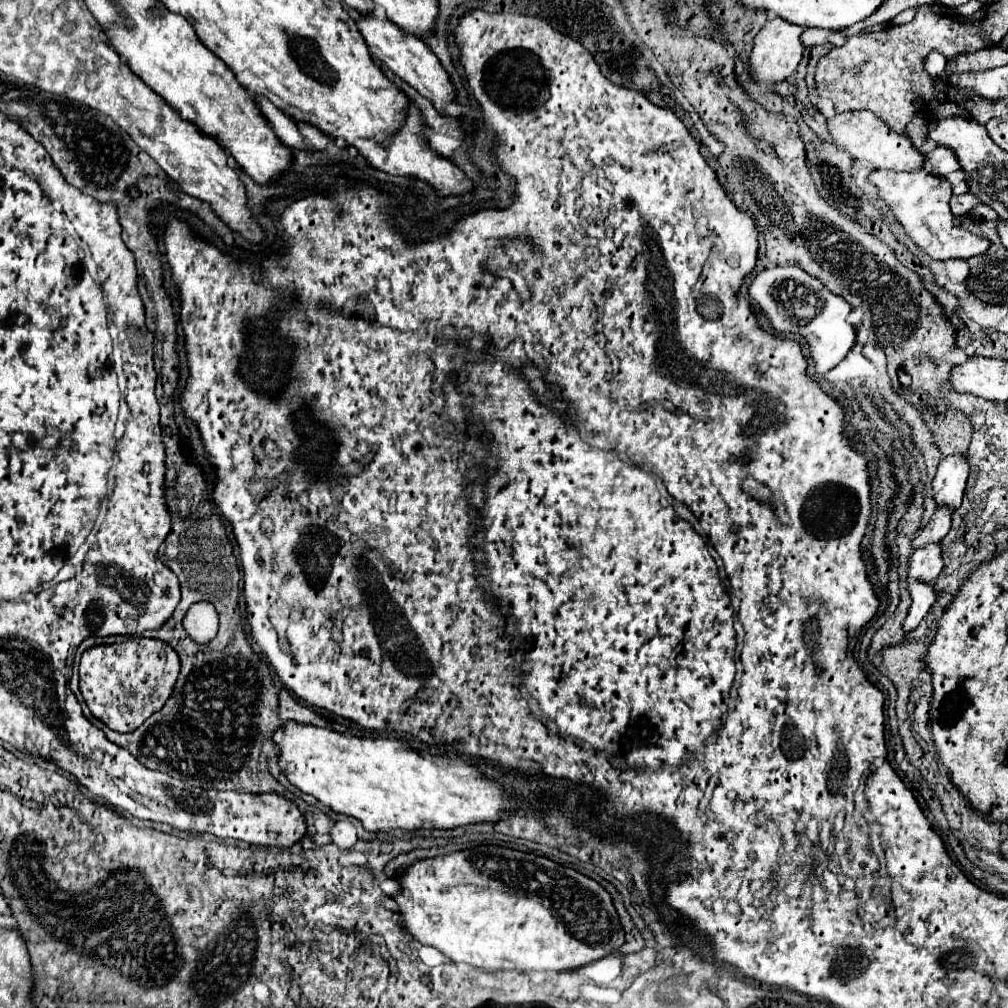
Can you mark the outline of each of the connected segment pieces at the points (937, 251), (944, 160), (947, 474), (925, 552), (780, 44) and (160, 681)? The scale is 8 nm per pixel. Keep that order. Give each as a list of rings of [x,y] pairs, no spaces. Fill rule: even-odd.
[[[926,167],[922,171],[912,173],[894,173],[894,171],[876,171],[870,181],[878,187],[880,197],[886,201],[886,205],[892,209],[892,213],[902,223],[908,237],[924,249],[932,259],[970,259],[974,255],[982,255],[990,241],[986,237],[980,237],[966,227],[950,213],[950,183],[942,181],[940,177],[934,177],[928,173]]]
[[[938,145],[932,153],[926,155],[926,159],[928,159],[928,165],[932,167],[932,171],[940,177],[946,177],[948,173],[960,169],[960,163],[958,163],[954,151],[944,145]]]
[[[954,453],[954,455],[942,457],[938,465],[938,473],[932,481],[936,503],[950,503],[950,507],[958,509],[962,503],[968,473],[970,473],[968,455]]]
[[[930,543],[930,545],[924,545],[912,553],[908,575],[914,579],[926,579],[928,583],[932,583],[940,575],[942,569],[944,569],[942,545]]]
[[[770,17],[766,21],[766,25],[760,29],[760,33],[754,37],[754,49],[748,59],[752,79],[758,83],[764,83],[768,87],[774,87],[774,85],[782,83],[792,71],[796,71],[796,67],[802,59],[802,53],[804,53],[804,45],[800,41],[802,31],[804,29],[800,25],[792,25],[780,17]]]
[[[132,637],[124,643],[114,645],[98,645],[88,649],[82,655],[80,661],[80,691],[82,697],[90,709],[90,713],[100,719],[106,727],[118,733],[134,731],[138,725],[142,725],[150,715],[160,711],[164,703],[170,699],[174,691],[174,683],[180,673],[180,661],[176,651],[158,639],[144,639],[144,637]]]

